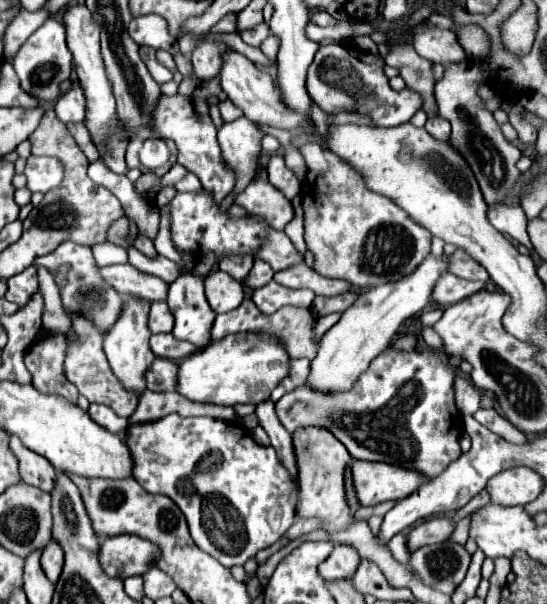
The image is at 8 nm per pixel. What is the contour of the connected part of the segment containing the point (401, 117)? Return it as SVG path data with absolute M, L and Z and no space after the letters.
M352 45L320 47L308 69L306 87L312 101L328 115L334 115L338 109L358 109L358 113L370 113L374 123L380 127L398 127L408 123L410 117L422 109L422 97L416 91L408 87L404 91L394 91L388 85L380 55L366 53Z

